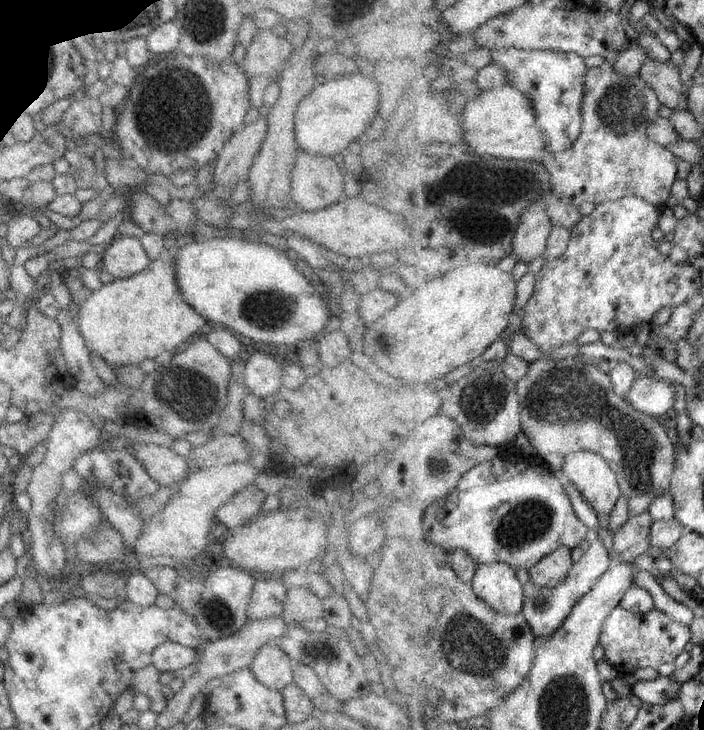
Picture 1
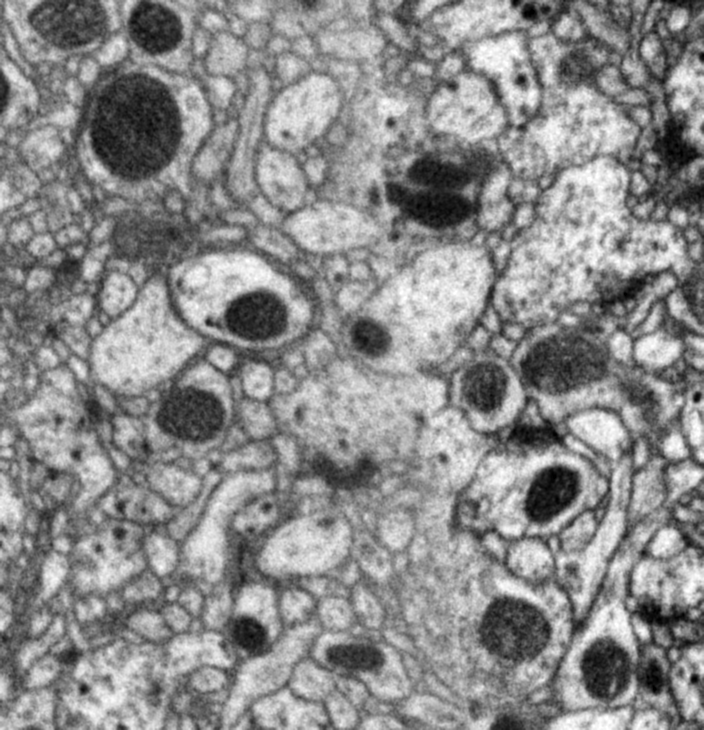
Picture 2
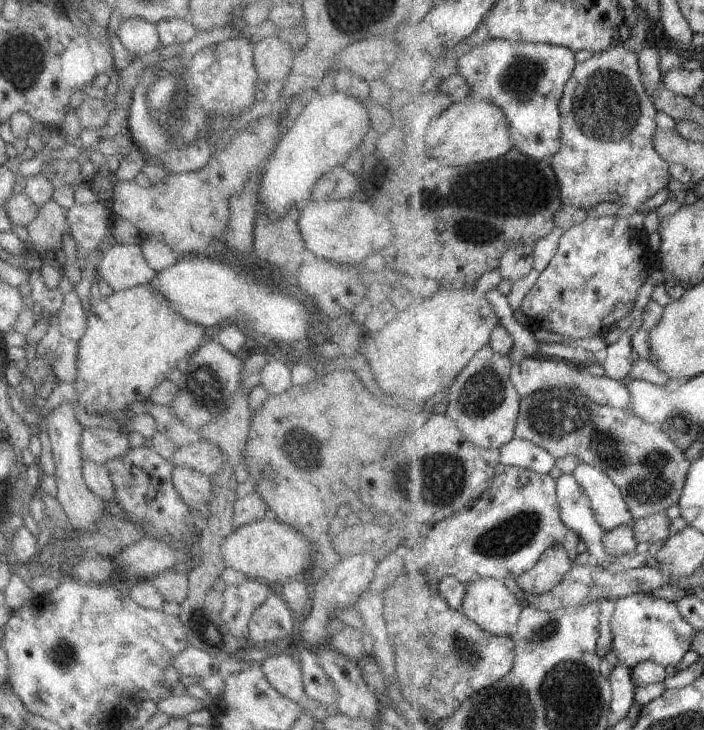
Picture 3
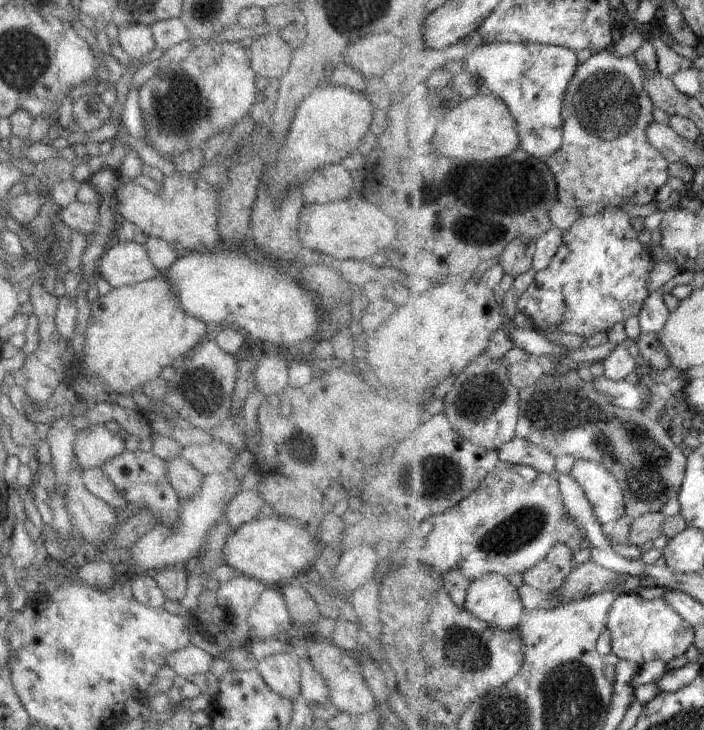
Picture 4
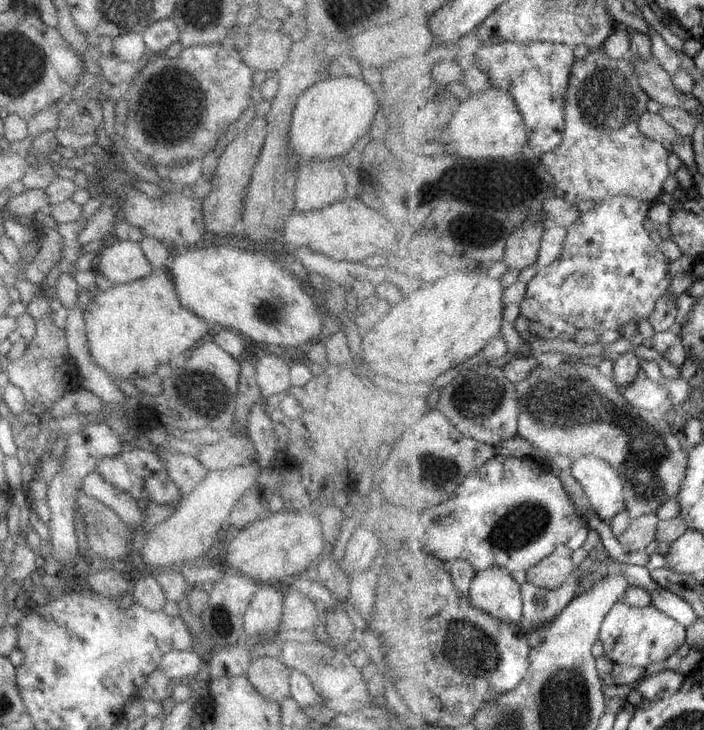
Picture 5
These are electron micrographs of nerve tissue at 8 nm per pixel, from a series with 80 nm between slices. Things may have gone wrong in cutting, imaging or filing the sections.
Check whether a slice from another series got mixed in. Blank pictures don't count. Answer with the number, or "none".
none

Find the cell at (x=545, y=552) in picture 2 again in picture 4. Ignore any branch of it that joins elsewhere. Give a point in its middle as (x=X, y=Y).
(x=493, y=598)

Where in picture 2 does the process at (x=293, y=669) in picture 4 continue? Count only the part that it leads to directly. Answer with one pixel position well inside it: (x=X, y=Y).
(x=309, y=681)

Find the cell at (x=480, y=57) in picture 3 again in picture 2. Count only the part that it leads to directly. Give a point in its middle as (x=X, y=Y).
(x=504, y=57)

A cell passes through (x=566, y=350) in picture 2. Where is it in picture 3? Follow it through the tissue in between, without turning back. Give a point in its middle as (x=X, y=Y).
(x=652, y=471)

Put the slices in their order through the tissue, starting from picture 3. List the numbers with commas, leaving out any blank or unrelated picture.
3, 4, 5, 1, 2

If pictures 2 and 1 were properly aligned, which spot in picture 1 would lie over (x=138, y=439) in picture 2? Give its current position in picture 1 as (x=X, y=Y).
(x=119, y=403)

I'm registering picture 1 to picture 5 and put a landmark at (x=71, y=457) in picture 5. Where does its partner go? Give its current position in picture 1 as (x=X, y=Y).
(x=57, y=453)

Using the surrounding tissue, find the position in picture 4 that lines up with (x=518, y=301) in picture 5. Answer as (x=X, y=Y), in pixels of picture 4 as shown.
(x=516, y=301)

